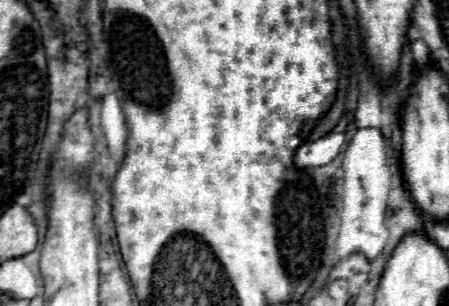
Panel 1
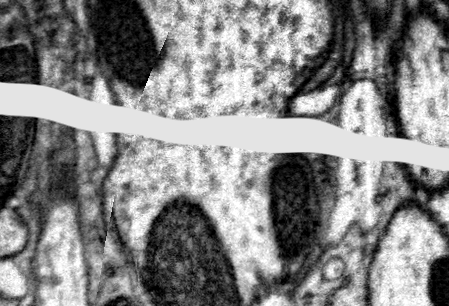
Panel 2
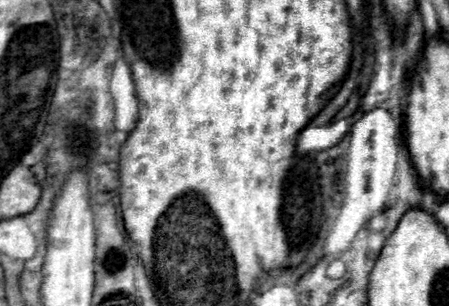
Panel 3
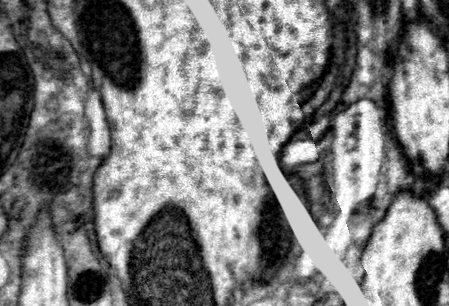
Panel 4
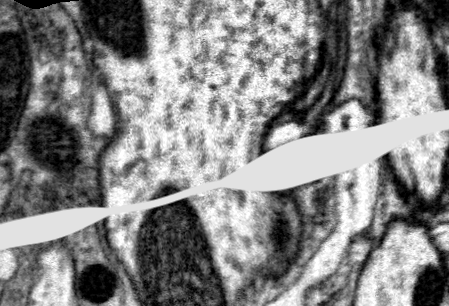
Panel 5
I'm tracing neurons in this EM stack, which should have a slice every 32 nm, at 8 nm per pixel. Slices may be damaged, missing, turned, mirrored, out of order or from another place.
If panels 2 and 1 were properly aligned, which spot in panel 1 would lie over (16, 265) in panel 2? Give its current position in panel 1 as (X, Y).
(25, 265)

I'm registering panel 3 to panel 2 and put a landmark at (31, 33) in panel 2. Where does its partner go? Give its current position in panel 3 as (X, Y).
(57, 10)

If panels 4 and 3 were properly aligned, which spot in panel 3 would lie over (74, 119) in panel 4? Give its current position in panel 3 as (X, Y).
(98, 96)

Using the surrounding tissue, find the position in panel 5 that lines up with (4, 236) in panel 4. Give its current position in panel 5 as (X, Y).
(9, 206)

